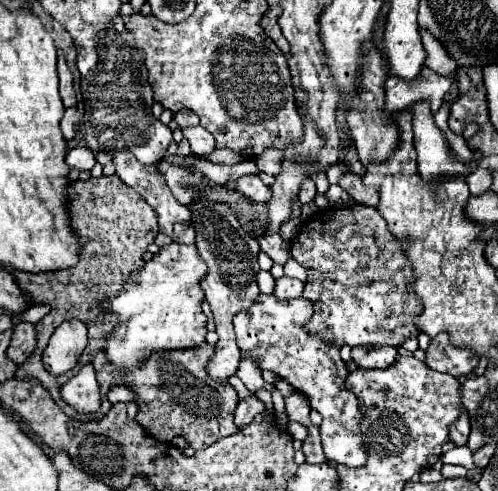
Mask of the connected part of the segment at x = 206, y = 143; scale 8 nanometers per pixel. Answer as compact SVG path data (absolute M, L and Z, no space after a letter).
M193 126L193 128L183 128L183 136L191 144L193 154L211 154L215 150L215 138L211 132L203 130L203 126Z

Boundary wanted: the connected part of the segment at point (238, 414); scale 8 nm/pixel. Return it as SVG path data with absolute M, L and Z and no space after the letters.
M249 396L249 398L243 398L239 400L239 406L235 410L235 424L239 428L247 426L259 412L263 412L263 402L255 396Z

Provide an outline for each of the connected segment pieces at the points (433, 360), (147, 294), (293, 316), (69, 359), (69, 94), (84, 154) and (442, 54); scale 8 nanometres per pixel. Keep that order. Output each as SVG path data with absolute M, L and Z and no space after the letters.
M439 334L435 340L431 340L425 360L433 370L447 372L457 378L469 374L477 366L477 358L469 350L451 346L447 334Z
M173 242L171 246L161 248L153 260L125 280L119 296L103 298L101 304L107 306L105 310L119 316L119 322L107 338L107 362L115 364L119 372L125 372L135 366L143 366L151 354L185 350L203 344L207 334L207 316L201 312L201 300L205 294L199 282L205 274L207 266L199 258L197 248Z
M259 294L257 302L251 308L235 314L233 318L237 346L241 350L243 360L251 358L261 370L275 372L285 382L289 382L293 390L303 392L303 396L307 396L311 408L323 416L323 424L319 430L323 438L325 456L333 458L337 464L359 468L367 460L357 430L361 418L359 402L355 394L345 386L349 370L339 356L339 348L305 334L303 326L311 314L313 304L305 298L293 298L283 302L277 300L273 294Z
M67 320L55 328L43 350L43 366L49 374L59 376L77 364L83 348L87 346L87 326L79 320Z
M59 50L59 62L57 62L57 68L59 68L59 92L61 92L61 100L65 104L65 108L71 108L75 106L75 90L73 90L73 76L67 68L67 62L65 62L65 56L63 52Z
M75 146L67 152L65 162L77 170L91 170L97 160L95 160L95 154L91 150L87 150L85 146Z
M421 30L421 36L423 36L423 46L427 50L425 64L431 70L441 72L443 76L453 76L453 72L457 70L457 64L451 60L451 56L445 52L445 48L439 42L435 42L435 38L429 32Z

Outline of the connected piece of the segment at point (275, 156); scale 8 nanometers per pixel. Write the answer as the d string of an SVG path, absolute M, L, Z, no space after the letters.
M265 150L263 156L255 158L255 164L257 164L257 168L259 168L261 172L265 172L265 174L277 174L277 172L279 172L279 162L281 162L281 158L283 158L281 150Z

